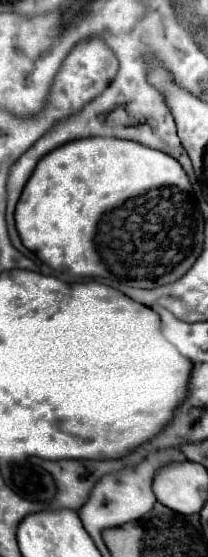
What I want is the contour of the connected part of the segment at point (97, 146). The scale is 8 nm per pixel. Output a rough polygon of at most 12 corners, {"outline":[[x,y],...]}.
{"outline":[[116,137],[40,159],[16,205],[22,245],[52,269],[104,277],[100,217],[180,163]]}

